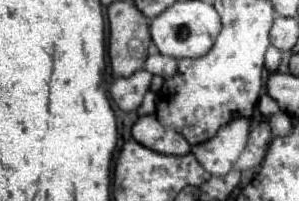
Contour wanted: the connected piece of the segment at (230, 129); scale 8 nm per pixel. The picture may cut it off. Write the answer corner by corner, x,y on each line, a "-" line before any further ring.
237,118
223,126
211,140
193,146
191,154
211,176
225,176
247,144
249,120

